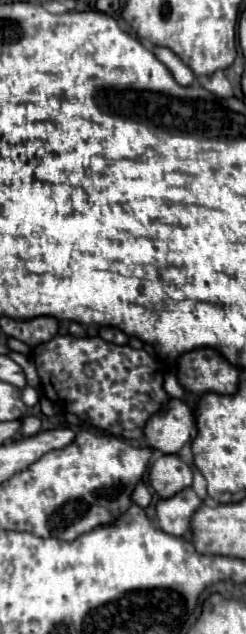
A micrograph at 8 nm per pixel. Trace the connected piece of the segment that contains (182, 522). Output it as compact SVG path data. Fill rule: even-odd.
M184 488L180 494L168 500L160 500L156 504L158 528L172 536L184 536L190 528L190 518L200 504L202 500L192 488Z

